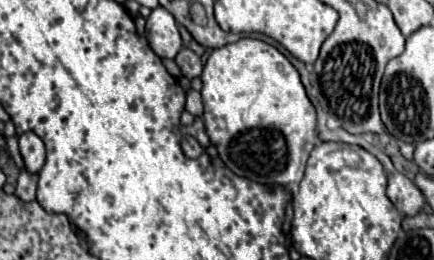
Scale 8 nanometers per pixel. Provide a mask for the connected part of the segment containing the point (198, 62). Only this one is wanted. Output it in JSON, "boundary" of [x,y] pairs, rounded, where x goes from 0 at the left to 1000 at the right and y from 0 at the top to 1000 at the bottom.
{"boundary":[[[424,181],[424,188],[406,212],[401,235],[406,235],[410,258],[419,265],[424,296],[433,296],[433,304],[452,304],[452,296],[465,288],[465,227],[461,227],[447,196],[438,196],[438,188]]]}

